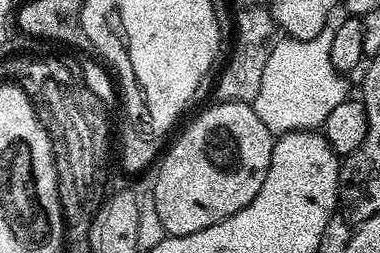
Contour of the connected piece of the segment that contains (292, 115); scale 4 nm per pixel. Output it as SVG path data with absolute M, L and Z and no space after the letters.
M327 26L315 38L281 38L270 47L263 79L259 81L259 94L251 101L255 114L259 114L269 132L284 134L320 129L327 114L350 95L346 77L331 66L332 37L333 28Z

